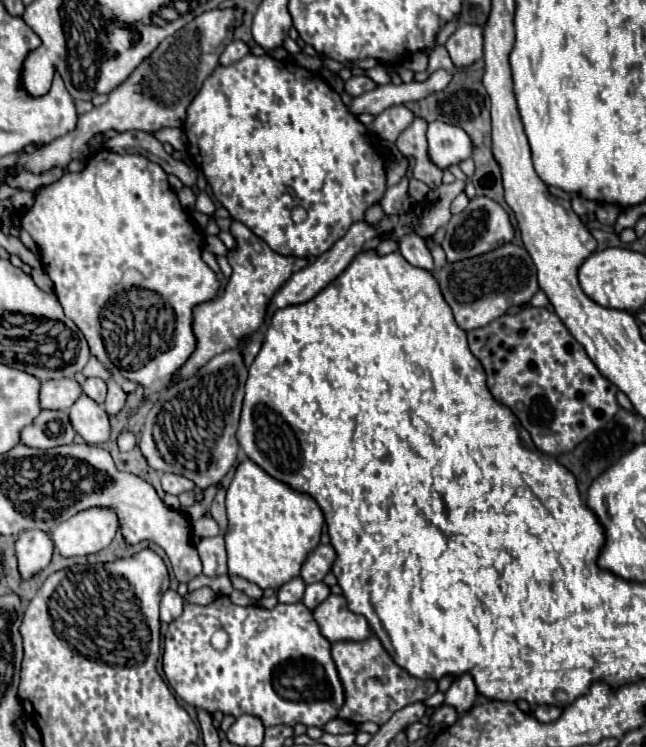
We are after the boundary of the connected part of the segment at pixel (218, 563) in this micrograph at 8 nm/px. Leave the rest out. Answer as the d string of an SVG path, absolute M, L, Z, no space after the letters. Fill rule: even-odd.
M222 536L202 538L196 546L200 560L202 560L202 572L210 578L226 574L226 548Z

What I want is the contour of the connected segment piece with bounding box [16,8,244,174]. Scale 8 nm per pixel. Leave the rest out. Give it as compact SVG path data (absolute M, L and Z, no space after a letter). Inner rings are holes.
M224 8L210 10L196 16L188 26L180 32L168 36L130 76L122 82L112 94L108 94L108 102L86 112L78 118L78 128L72 134L56 138L46 148L36 150L34 154L22 154L16 166L24 166L34 174L42 174L52 166L62 166L74 158L84 160L88 154L88 140L94 134L104 134L108 130L160 130L160 128L182 128L186 118L186 108L200 90L204 78L218 66L218 58L228 44L230 26L242 24L244 10L242 8Z

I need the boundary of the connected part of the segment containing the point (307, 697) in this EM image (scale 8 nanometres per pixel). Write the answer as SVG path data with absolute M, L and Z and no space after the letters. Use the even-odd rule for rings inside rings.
M218 596L208 606L184 604L182 616L170 622L166 630L162 668L168 684L186 704L206 710L208 714L220 710L236 718L242 714L256 714L264 726L274 726L276 722L288 722L288 726L296 726L300 722L306 726L322 726L336 718L344 704L344 688L340 686L340 678L330 656L330 642L320 634L312 612L302 602L276 604L272 610L258 604L236 606L228 596ZM216 630L224 630L230 636L224 650L214 650L210 644Z

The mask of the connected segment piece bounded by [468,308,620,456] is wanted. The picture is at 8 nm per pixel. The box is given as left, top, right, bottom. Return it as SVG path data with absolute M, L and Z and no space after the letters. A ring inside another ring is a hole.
M548 308L504 314L488 326L468 332L468 344L486 370L492 396L518 416L536 448L550 456L574 450L620 410L616 384L600 374L584 346Z

